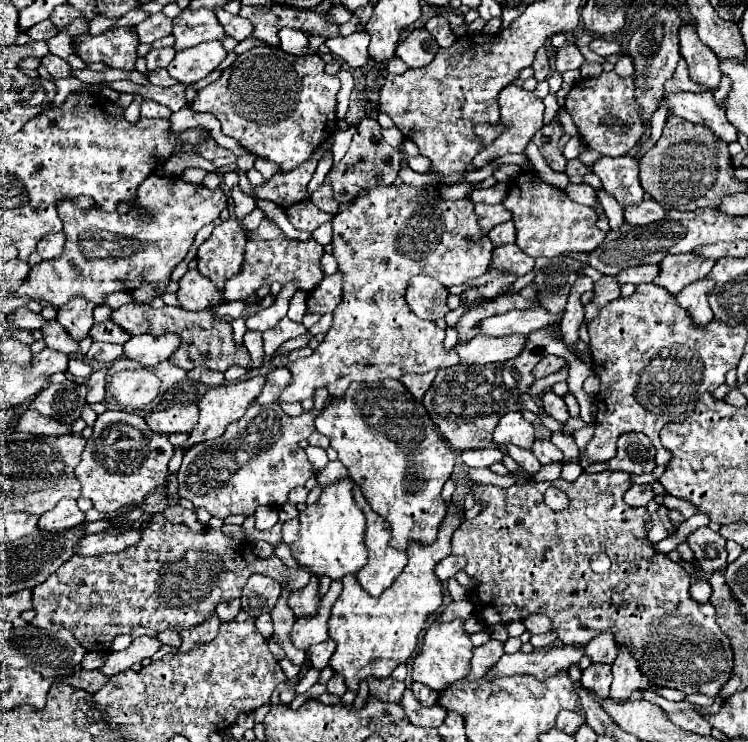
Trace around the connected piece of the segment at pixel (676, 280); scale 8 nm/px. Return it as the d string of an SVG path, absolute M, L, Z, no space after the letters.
M671 254L665 256L665 260L659 264L659 274L653 284L665 288L669 296L677 296L691 282L707 276L713 266L715 260L703 260L693 254Z

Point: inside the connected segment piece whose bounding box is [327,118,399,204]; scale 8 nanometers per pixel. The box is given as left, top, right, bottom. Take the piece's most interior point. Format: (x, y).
(370, 161)

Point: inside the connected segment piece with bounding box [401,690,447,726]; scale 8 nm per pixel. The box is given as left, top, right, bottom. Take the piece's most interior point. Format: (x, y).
(421, 715)

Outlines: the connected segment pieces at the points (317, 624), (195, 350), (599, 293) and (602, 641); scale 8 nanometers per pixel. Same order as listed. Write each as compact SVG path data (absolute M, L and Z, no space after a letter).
M307 616L297 618L291 630L291 644L299 650L307 650L313 644L327 640L327 620L329 616Z
M131 302L131 304L123 304L121 308L115 308L111 312L111 320L117 326L121 326L125 332L129 332L131 336L133 334L153 334L153 336L177 334L181 344L169 358L169 362L183 370L193 370L197 366L205 366L209 370L225 372L233 364L237 364L241 368L249 368L249 362L251 362L247 348L235 344L233 328L229 326L229 322L215 316L215 306L207 306L201 312L185 312L177 306L153 308L147 304Z
M603 276L601 280L597 280L595 282L595 288L593 288L593 292L595 292L595 298L585 306L585 322L587 320L593 320L595 316L599 316L599 312L601 312L601 308L605 306L605 304L609 304L609 302L613 302L615 298L619 298L619 284L617 284L617 280L613 278L613 276Z
M601 632L599 636L595 636L587 646L585 646L585 656L591 658L591 662L613 662L617 656L617 642L611 640L615 636L611 636L611 632Z

